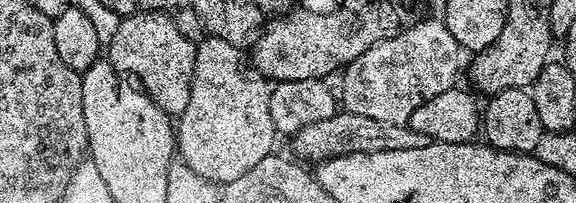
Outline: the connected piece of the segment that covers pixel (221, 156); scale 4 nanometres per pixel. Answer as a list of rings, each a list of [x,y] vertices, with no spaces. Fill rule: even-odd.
[[[208,35],[196,43],[190,102],[174,127],[179,158],[194,173],[223,185],[273,154],[278,132],[270,117],[272,87],[240,56],[241,48]],[[245,63],[245,64],[244,64]]]

